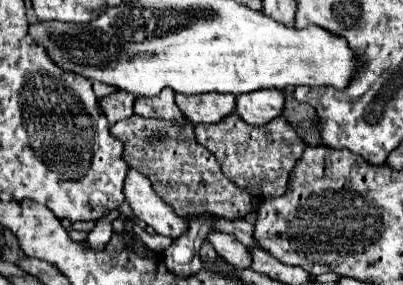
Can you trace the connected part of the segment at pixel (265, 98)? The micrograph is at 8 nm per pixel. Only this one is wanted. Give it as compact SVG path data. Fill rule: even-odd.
M261 90L261 92L249 92L249 96L237 96L235 112L247 124L263 126L269 120L281 116L283 92L281 90Z

